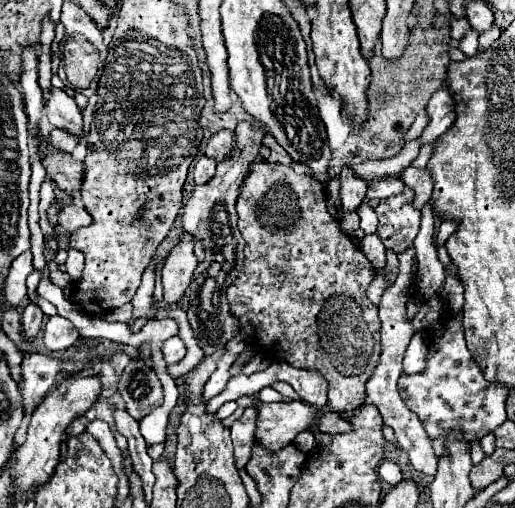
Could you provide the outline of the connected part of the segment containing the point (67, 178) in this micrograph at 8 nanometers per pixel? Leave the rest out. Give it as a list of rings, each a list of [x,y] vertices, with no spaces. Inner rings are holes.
[[[42,138],[40,154],[44,154],[46,172],[52,176],[54,184],[68,196],[76,196],[80,192],[80,182],[84,180],[84,162],[48,148],[48,138]]]

